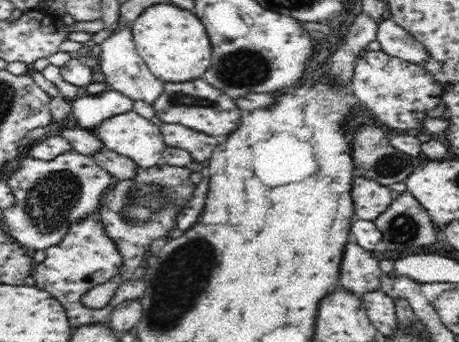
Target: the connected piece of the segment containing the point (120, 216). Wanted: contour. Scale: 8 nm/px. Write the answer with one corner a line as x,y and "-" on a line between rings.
160,163
151,168
138,168
134,179
117,180
103,193
98,207
99,219
106,235
112,239
122,257
122,267
108,282
93,287
82,297
81,302
90,308
108,306
110,299
122,283
134,279
134,269
146,261
150,244
177,228
176,217
188,199
192,197
196,183
188,180
191,171
186,167
174,167

